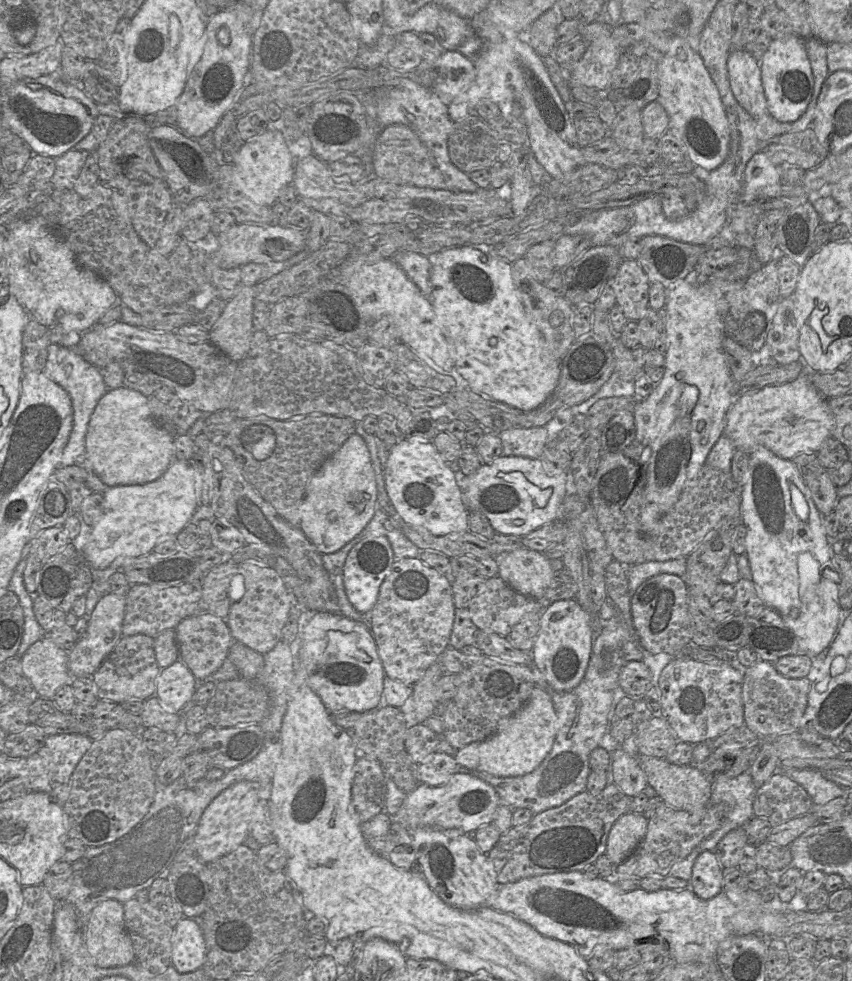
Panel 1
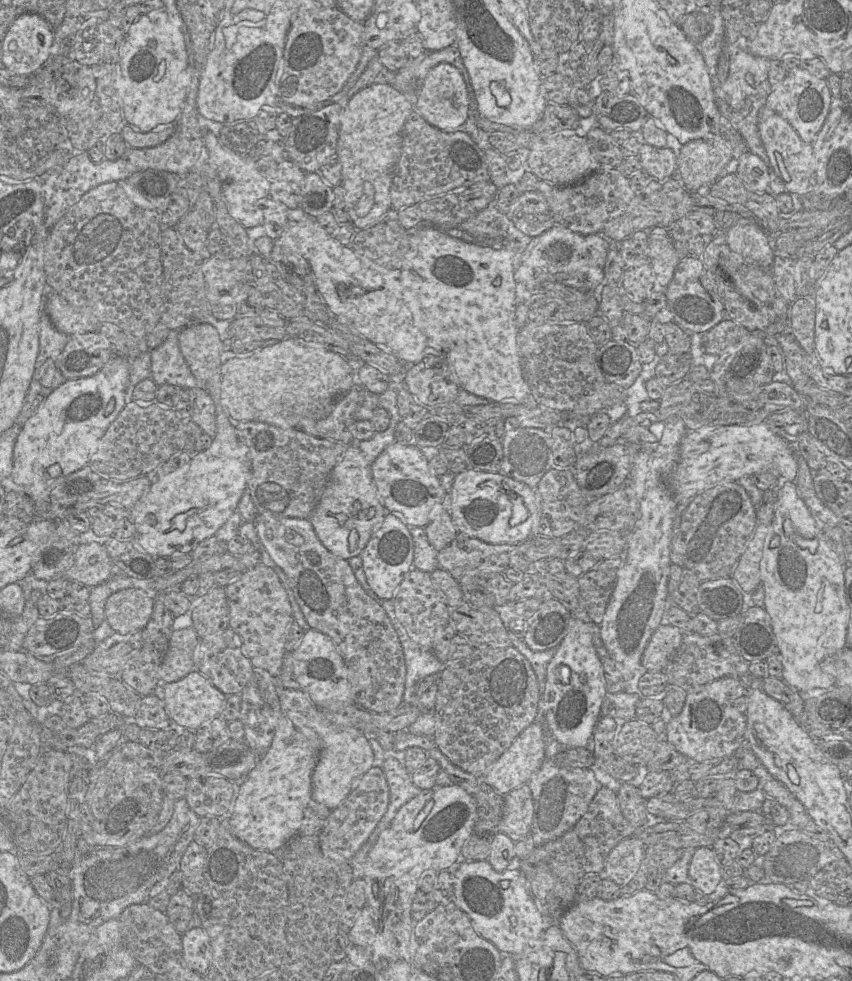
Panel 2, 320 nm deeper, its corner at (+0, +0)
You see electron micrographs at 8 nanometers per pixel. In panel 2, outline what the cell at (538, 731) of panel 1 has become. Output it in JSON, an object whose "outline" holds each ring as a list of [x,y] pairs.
{"outline":[[[534,721],[487,769],[481,781],[505,796],[524,784],[528,785],[532,774],[541,765],[544,755],[543,729]]]}

